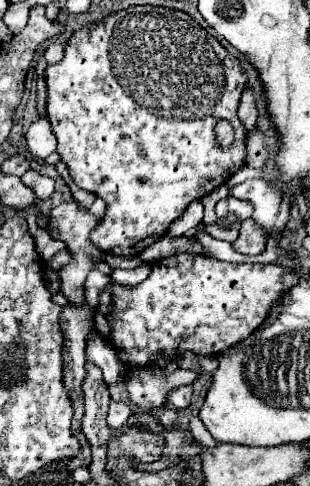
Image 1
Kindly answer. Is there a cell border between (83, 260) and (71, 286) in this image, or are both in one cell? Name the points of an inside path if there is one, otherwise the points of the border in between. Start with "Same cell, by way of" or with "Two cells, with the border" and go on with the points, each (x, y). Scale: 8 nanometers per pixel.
Same cell, by way of (74, 273)

